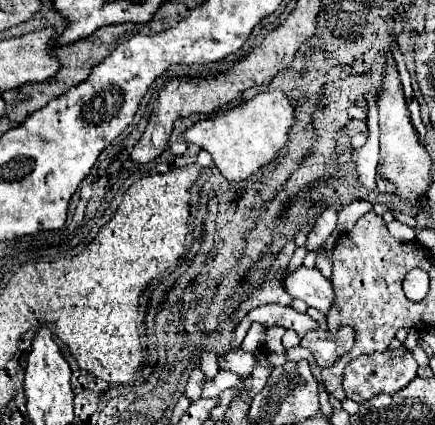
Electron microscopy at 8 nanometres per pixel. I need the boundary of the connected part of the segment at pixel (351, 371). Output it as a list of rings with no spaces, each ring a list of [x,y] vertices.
[[[406,347],[388,349],[384,353],[360,355],[352,359],[344,369],[344,389],[352,401],[362,403],[378,393],[396,393],[398,389],[404,389],[416,377],[416,371],[418,371],[418,363],[412,357],[412,351],[408,351]]]

